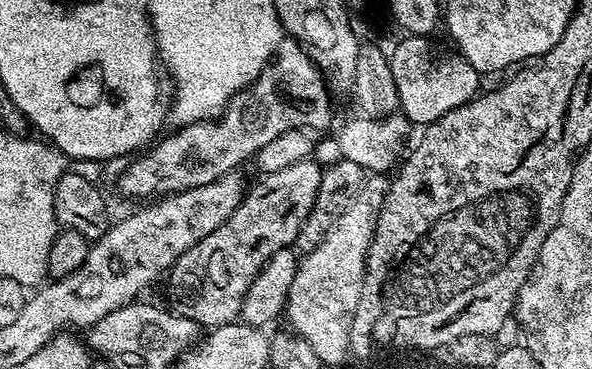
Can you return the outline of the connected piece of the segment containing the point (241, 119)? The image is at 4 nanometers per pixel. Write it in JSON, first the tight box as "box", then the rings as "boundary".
{"box":[121,35,333,199],"boundary":[[[288,35],[282,36],[263,71],[251,85],[238,89],[237,94],[222,109],[220,117],[211,121],[193,121],[189,125],[176,128],[170,137],[162,136],[156,144],[146,148],[140,156],[133,159],[138,161],[133,161],[126,167],[121,175],[121,189],[129,197],[153,199],[158,195],[181,193],[187,188],[213,183],[228,172],[238,170],[248,157],[249,160],[256,158],[258,151],[267,147],[271,139],[279,139],[279,135],[292,129],[318,131],[317,129],[323,128],[333,117],[332,111],[329,110],[329,97],[331,98],[331,93],[327,88],[326,78],[313,58],[302,48],[300,42]]]}

